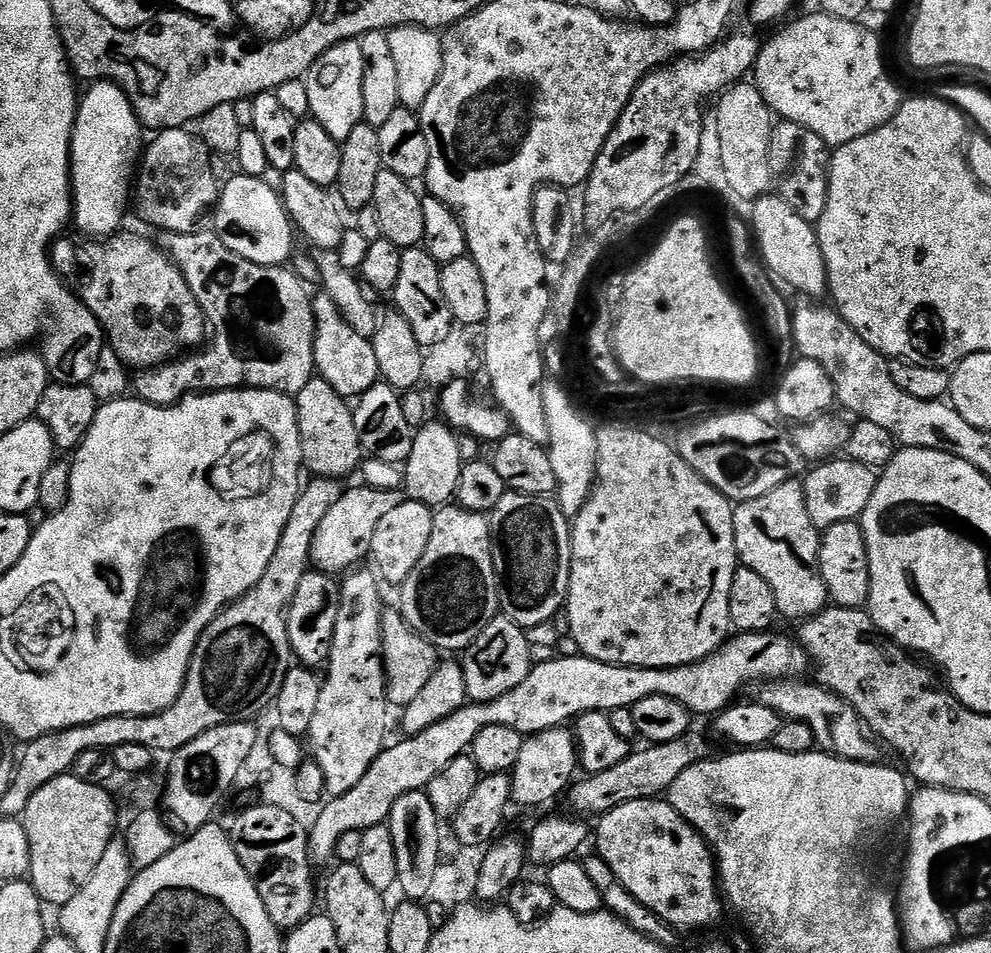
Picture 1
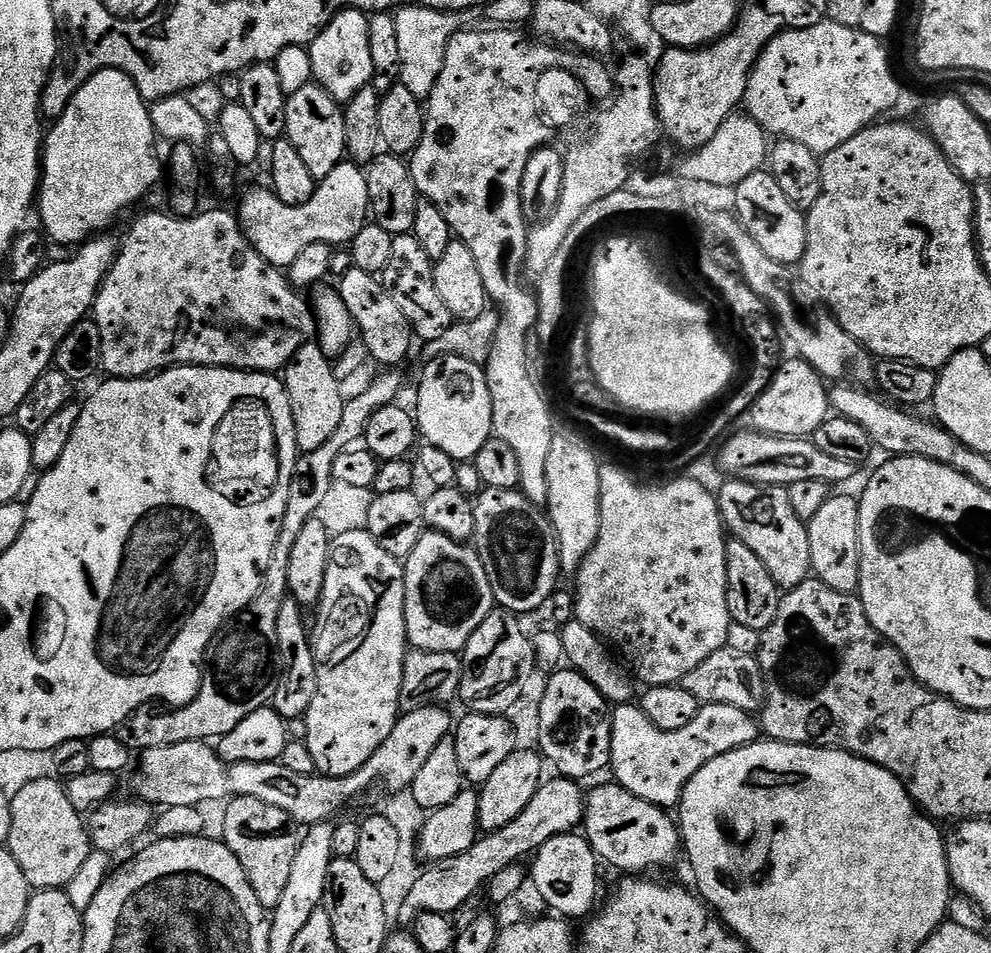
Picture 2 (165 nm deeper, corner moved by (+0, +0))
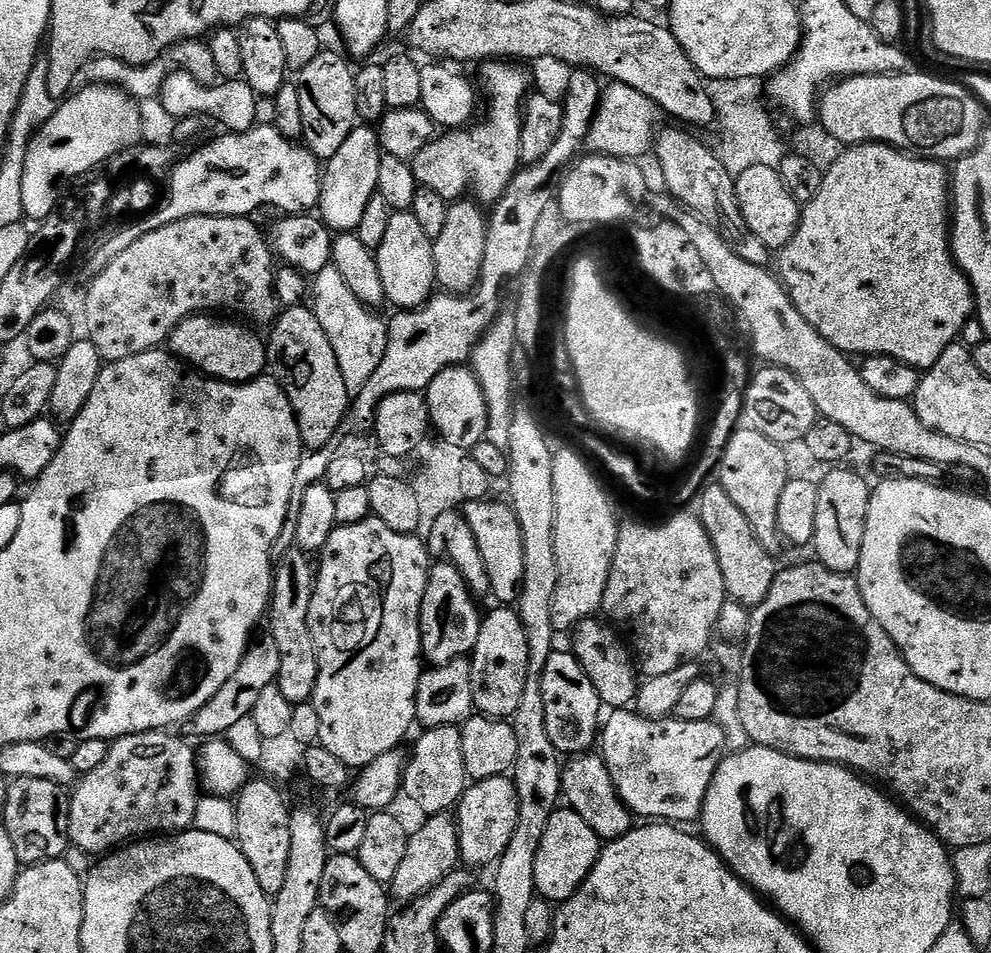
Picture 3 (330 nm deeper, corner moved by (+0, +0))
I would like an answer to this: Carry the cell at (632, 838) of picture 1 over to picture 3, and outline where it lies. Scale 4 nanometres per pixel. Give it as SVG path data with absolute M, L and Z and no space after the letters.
M589 750L583 754L573 755L569 760L572 761L569 764L567 761L563 765L560 774L560 790L567 807L577 812L582 822L586 822L586 826L590 826L594 834L600 836L601 841L607 842L624 836L634 827L634 816L620 801L608 768L604 765L603 755Z

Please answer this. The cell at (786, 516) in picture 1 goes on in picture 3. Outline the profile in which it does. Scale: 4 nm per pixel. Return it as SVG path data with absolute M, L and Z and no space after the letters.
M747 426L736 428L732 437L726 442L718 467L718 482L730 499L746 514L758 542L766 546L773 554L779 553L782 537L778 526L778 498L786 490L790 473L788 473L788 456L785 445L775 444L766 434Z

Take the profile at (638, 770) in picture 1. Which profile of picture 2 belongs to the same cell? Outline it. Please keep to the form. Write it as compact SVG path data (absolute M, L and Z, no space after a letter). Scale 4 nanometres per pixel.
M548 778L541 783L534 798L530 798L530 806L526 806L526 810L522 810L522 814L510 822L510 826L481 835L474 846L466 850L466 854L454 854L454 858L429 863L428 869L425 867L421 871L400 916L412 922L426 911L452 914L450 912L458 911L479 888L481 891L488 881L502 874L506 866L520 864L524 859L527 861L546 842L550 842L550 838L576 832L583 825L586 815L585 789L580 789L583 787L577 781L555 779Z

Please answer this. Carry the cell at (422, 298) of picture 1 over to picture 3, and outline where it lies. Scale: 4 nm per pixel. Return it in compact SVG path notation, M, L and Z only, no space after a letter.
M410 210L392 212L390 222L386 225L386 234L374 251L378 262L378 275L382 278L384 299L389 305L393 304L393 309L419 308L433 295L437 282L432 242L433 240L426 238L418 218L414 218Z

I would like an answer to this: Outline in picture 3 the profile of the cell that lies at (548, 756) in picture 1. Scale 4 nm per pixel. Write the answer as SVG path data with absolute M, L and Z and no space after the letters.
M511 775L495 776L469 783L458 805L460 829L460 858L469 869L495 865L510 846L514 826L518 826L518 790Z

